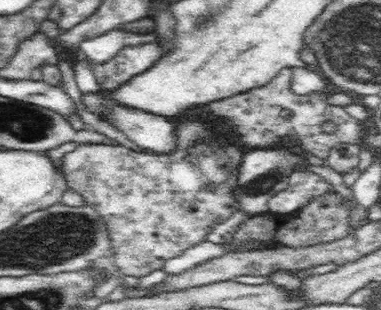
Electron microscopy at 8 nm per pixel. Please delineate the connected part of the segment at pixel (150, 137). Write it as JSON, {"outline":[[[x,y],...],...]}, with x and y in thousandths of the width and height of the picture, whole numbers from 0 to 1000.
{"outline":[[[215,300],[210,323],[234,361],[270,374],[291,400],[299,397],[304,413],[331,432],[336,448],[373,481],[402,490],[402,497],[457,497],[462,490],[467,429],[462,429],[462,403],[457,403],[454,387],[444,387],[430,374],[386,368],[386,361],[370,355],[349,355],[349,348],[323,348],[323,342],[299,342],[299,355],[291,355],[286,348],[291,329],[270,329],[270,316],[260,310],[260,300]]]}

